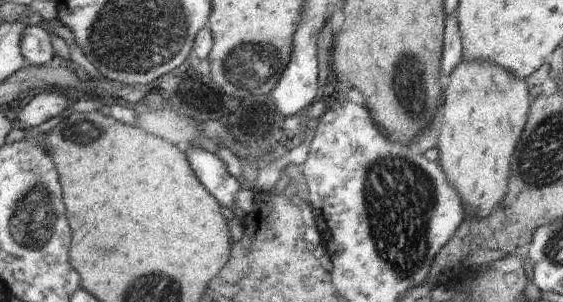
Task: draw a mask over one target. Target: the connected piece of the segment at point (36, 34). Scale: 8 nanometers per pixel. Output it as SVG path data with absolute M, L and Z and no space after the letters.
M40 25L22 30L20 49L27 64L43 66L54 57L49 33Z

